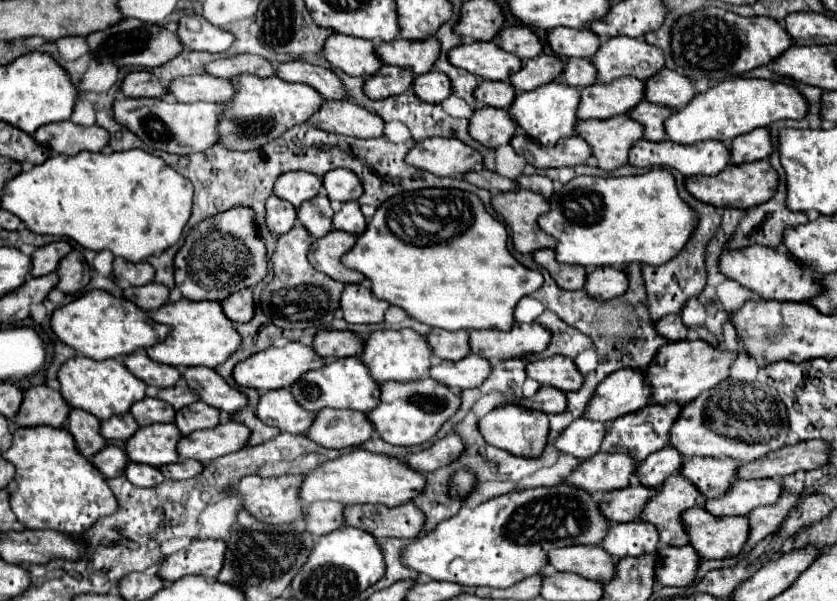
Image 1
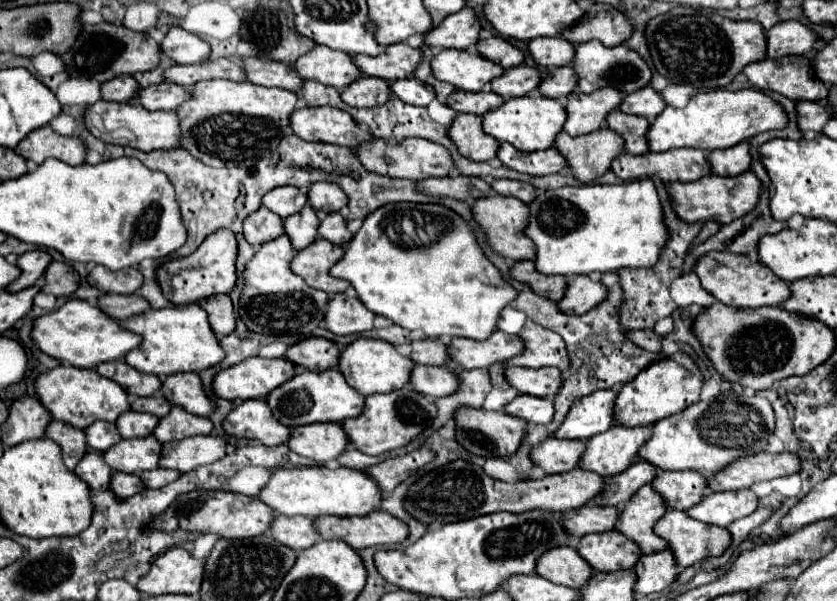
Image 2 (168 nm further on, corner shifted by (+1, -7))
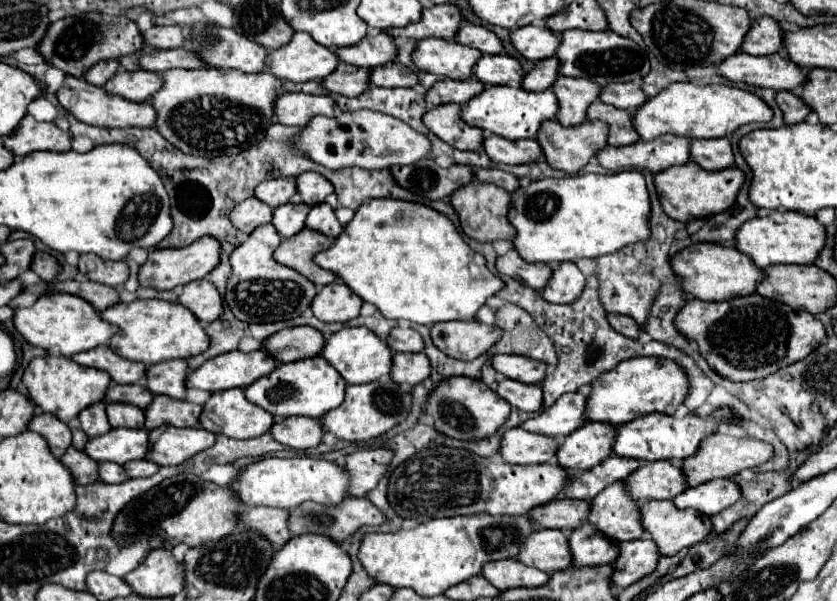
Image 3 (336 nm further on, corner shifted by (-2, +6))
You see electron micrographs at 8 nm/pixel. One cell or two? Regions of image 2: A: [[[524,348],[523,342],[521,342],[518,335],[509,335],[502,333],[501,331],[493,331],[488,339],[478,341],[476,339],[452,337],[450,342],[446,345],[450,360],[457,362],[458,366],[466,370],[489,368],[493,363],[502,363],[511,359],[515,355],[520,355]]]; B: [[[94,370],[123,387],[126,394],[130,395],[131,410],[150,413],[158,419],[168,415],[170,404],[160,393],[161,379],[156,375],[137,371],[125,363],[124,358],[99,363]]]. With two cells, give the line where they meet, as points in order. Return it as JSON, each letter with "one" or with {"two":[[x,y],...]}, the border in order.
{"A":"one","B":{"two":[[159,393],[144,396],[130,398]]}}

